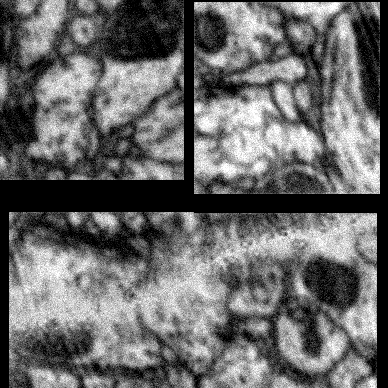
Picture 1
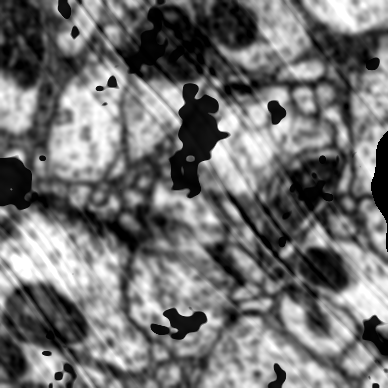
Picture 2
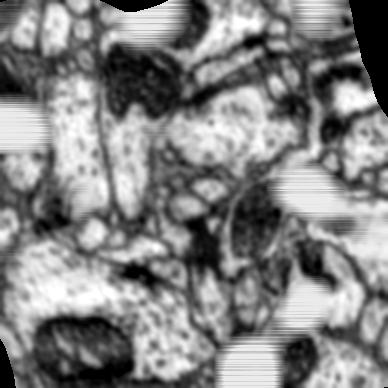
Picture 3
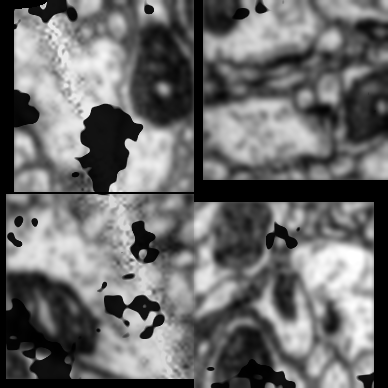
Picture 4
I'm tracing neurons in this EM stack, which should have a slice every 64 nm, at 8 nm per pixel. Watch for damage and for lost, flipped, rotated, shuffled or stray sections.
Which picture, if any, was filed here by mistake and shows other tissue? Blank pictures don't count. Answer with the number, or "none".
none

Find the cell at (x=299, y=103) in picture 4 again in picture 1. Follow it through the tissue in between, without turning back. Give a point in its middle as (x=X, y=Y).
(x=282, y=94)

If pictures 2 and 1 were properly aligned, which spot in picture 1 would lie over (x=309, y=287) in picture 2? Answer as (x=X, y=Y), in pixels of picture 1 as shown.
(x=311, y=305)

